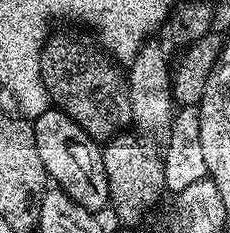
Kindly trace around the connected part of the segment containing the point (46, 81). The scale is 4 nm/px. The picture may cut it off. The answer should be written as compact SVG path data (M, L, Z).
M51 33L40 52L40 76L47 99L72 116L95 142L102 144L121 135L118 133L131 125L126 75L123 67L115 64L89 33L78 33L82 34Z

